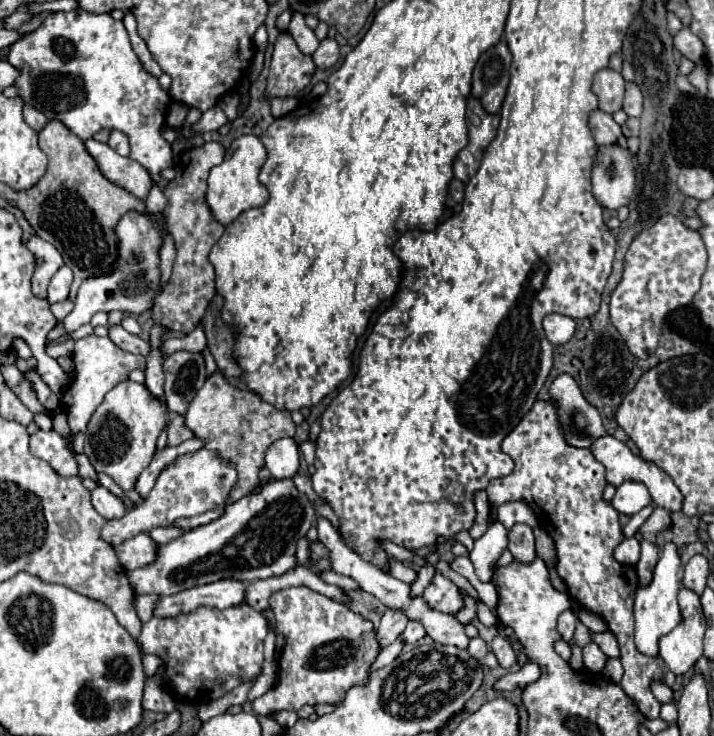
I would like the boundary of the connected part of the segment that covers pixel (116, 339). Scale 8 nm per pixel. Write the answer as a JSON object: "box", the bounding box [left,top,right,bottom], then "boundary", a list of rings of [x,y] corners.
{"box":[108,326,150,356],"boundary":[[[112,326],[108,338],[110,338],[118,348],[122,348],[124,352],[142,354],[142,356],[146,356],[146,354],[150,352],[150,344],[148,344],[146,340],[142,340],[140,336],[134,336],[134,334],[130,334],[130,332],[126,332],[122,326]]]}

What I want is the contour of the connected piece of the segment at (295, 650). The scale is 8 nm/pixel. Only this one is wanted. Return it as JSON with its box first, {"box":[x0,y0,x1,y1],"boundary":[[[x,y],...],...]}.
{"box":[252,588,380,716],"boundary":[[[286,588],[274,592],[270,596],[270,606],[276,614],[276,630],[286,636],[286,646],[280,656],[280,674],[274,688],[270,688],[264,696],[252,702],[256,714],[262,716],[276,716],[282,710],[300,710],[304,704],[340,704],[346,690],[354,684],[364,684],[368,678],[368,668],[376,660],[380,646],[374,638],[374,628],[362,616],[350,612],[346,606],[310,590],[310,588]]]}

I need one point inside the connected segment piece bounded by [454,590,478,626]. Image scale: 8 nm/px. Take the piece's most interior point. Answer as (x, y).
(465, 616)

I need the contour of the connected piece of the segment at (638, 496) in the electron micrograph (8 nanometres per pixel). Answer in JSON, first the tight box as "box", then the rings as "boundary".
{"box":[612,482,652,516],"boundary":[[[622,482],[616,488],[616,494],[612,498],[612,506],[620,514],[626,514],[626,516],[636,514],[638,510],[642,510],[650,502],[652,502],[650,492],[642,482]]]}

